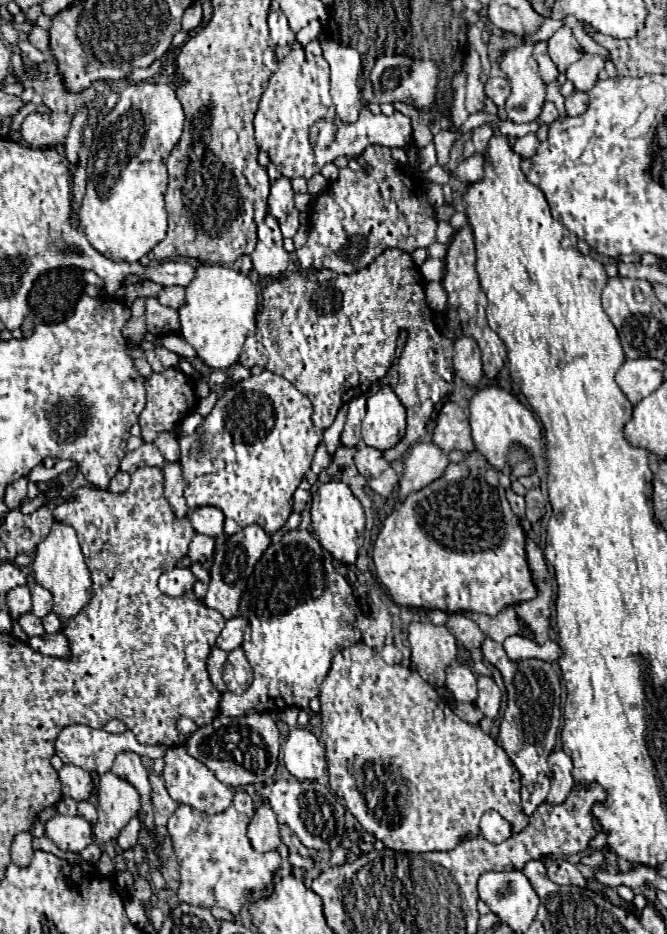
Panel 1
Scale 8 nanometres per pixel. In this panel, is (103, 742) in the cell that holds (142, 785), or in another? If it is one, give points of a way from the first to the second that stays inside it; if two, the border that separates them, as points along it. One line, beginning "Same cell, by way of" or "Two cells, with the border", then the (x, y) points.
Two cells, with the border (111, 772), (115, 758), (123, 752), (136, 753), (136, 755), (141, 756), (144, 760)

